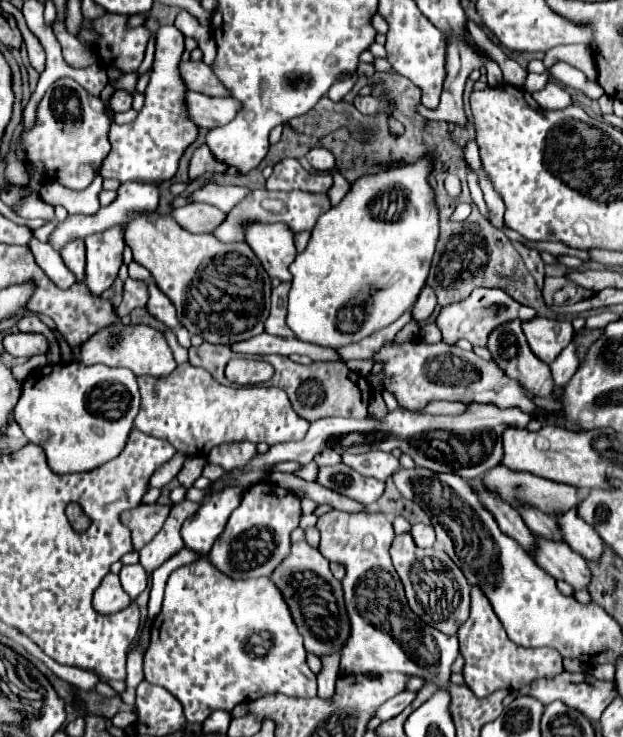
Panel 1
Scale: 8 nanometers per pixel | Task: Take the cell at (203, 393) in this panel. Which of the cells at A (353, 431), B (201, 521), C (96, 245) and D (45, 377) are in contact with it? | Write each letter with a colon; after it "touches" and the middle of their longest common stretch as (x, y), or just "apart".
A: touches (292, 441)
B: apart
C: apart
D: touches (140, 402)

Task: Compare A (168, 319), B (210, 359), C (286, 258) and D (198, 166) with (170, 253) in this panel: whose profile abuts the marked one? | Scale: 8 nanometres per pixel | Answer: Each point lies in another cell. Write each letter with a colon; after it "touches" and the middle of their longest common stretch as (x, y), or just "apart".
A: touches (169, 299)
B: touches (218, 343)
C: touches (258, 259)
D: apart

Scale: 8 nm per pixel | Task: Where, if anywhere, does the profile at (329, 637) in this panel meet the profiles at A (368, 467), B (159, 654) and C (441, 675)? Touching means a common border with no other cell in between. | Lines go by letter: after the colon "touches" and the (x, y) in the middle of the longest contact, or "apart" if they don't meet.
A: apart
B: touches (289, 612)
C: touches (346, 613)

